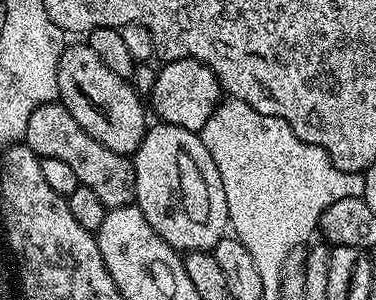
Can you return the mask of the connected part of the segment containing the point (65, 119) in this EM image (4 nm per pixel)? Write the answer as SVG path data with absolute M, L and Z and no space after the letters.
M49 101L32 111L24 143L39 159L47 157L68 163L79 185L91 189L107 210L119 209L134 201L136 175L133 160L127 154L112 151L112 147L104 147L104 143L92 139L92 135L88 135L88 131L84 131L84 127L80 127L80 123L76 123L58 101Z

